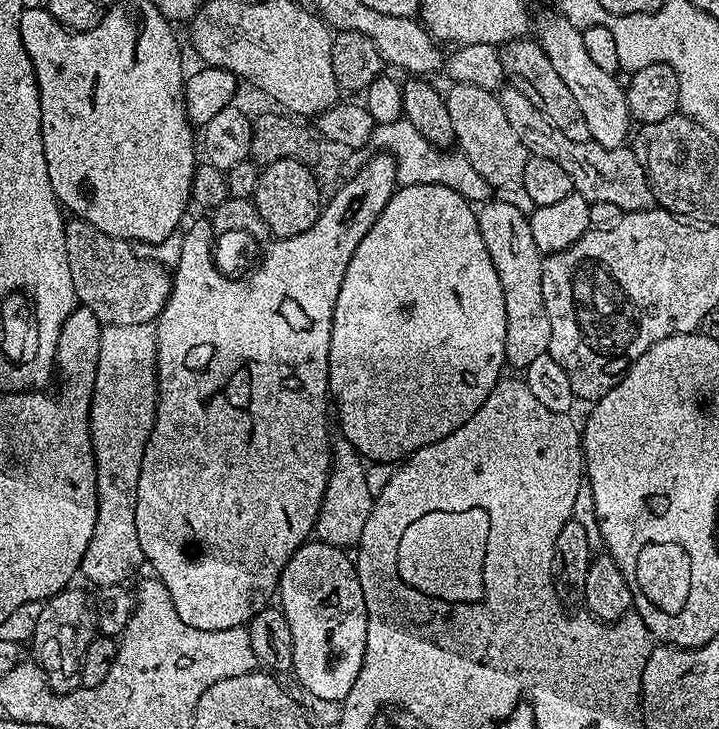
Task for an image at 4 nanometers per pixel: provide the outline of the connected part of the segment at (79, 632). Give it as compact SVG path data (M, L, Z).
M69 586L56 596L43 601L38 611L38 622L30 641L31 659L42 670L44 681L55 692L75 692L81 687L80 664L86 650L98 635L93 601L82 589Z

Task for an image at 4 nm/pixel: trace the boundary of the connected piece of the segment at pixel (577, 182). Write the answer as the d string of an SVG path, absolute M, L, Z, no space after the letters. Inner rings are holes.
M501 87L498 99L500 111L506 114L514 134L518 134L521 146L528 149L531 155L545 156L558 162L558 166L562 166L562 170L570 174L573 189L581 192L589 202L610 202L618 206L621 213L653 207L654 197L648 176L631 147L604 148L587 139L571 140L566 133L559 132L552 125L555 123L544 116L542 110L538 110L534 102L530 102L530 98L526 98L526 94L522 94L522 90L517 88Z

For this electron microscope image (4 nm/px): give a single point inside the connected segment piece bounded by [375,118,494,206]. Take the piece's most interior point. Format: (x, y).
(418, 163)

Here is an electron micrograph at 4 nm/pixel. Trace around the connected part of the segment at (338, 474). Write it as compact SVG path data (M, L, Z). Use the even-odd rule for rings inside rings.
M333 439L332 472L328 476L326 494L316 519L315 539L345 550L359 545L362 538L362 526L366 526L366 518L370 518L374 499L369 487L366 486L366 472L365 461L356 451L356 447L346 439Z

